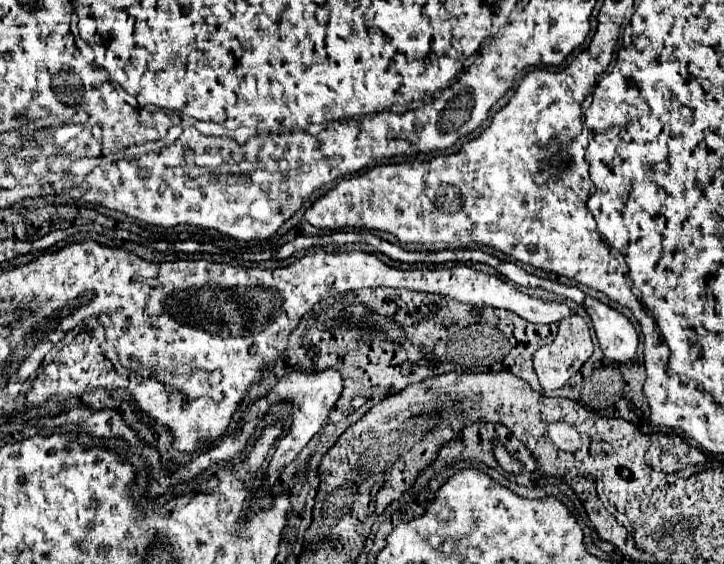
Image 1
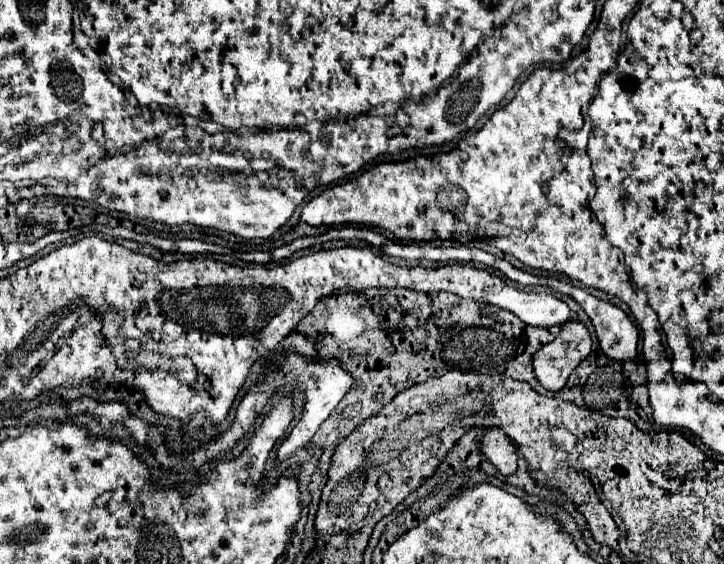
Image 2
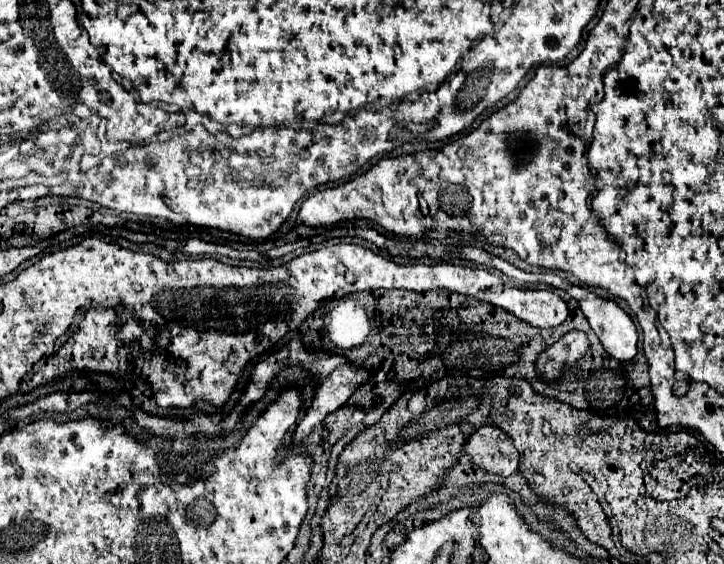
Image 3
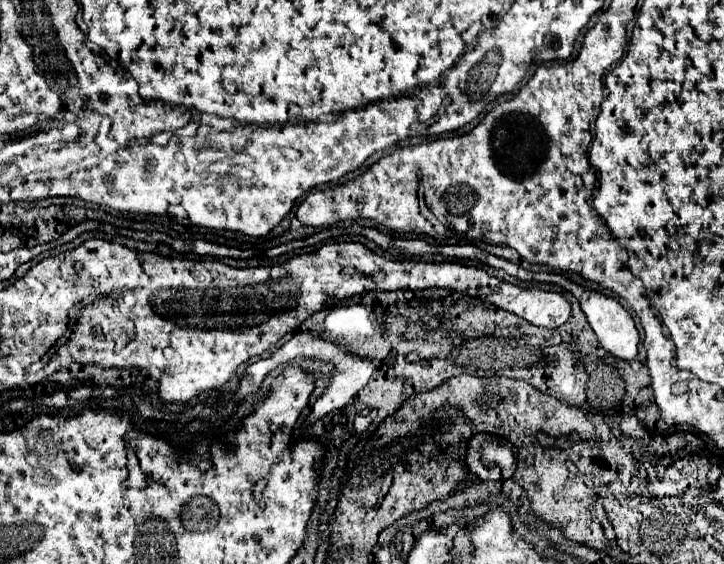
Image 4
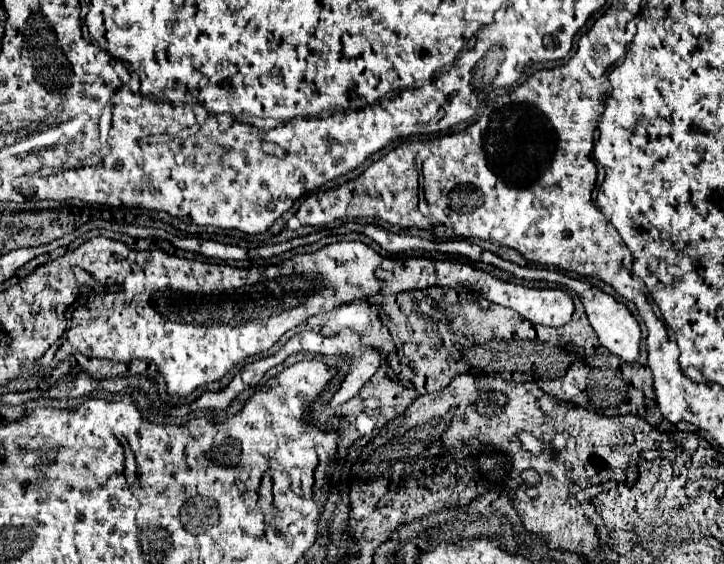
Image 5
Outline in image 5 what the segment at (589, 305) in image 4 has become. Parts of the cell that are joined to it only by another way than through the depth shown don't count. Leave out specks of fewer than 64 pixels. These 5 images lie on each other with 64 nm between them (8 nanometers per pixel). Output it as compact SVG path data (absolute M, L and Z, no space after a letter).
M564 278L564 280L568 280L564 286L574 290L578 294L578 298L582 300L584 310L586 310L588 320L590 320L590 326L598 334L600 344L604 348L608 348L612 354L616 354L618 358L622 358L624 362L632 362L638 356L638 352L640 352L642 334L640 334L640 326L638 326L636 318L630 314L630 310L622 302L614 300L610 294L606 294L602 290L596 290L596 288L592 288L586 282L578 282L578 280L572 280L572 278Z

